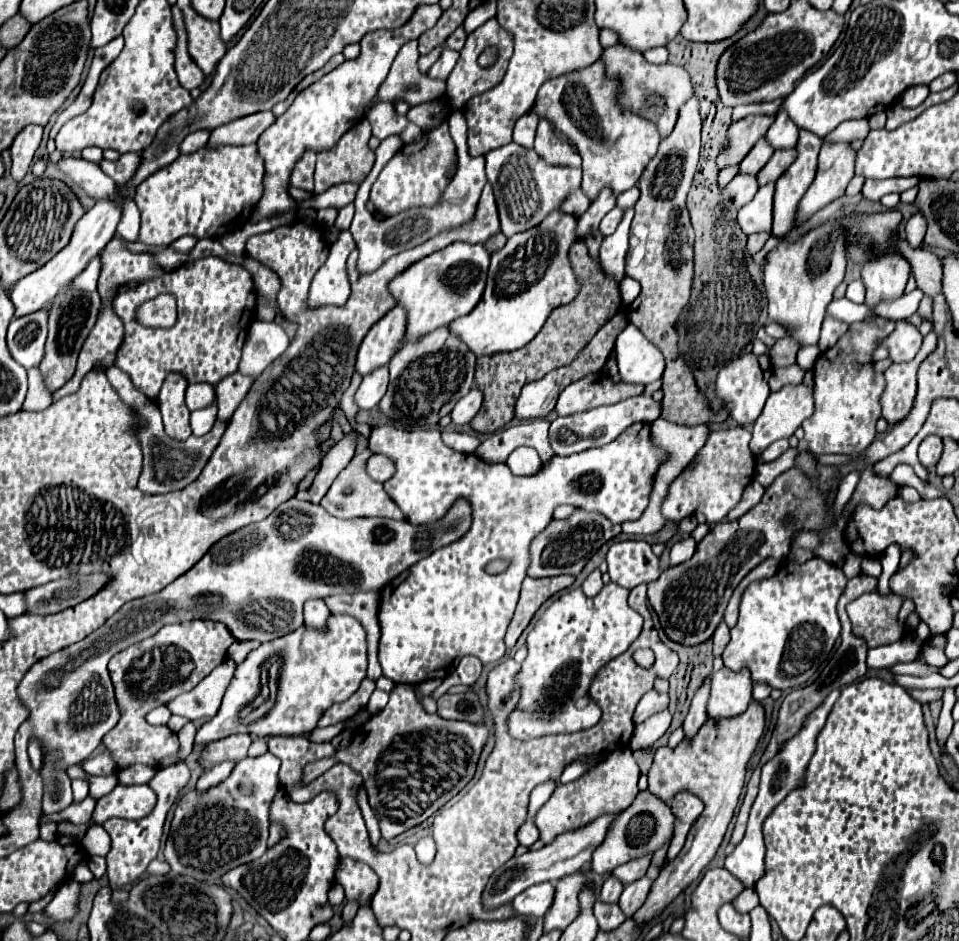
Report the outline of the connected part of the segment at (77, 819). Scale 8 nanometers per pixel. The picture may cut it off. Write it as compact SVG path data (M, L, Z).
M87 796L83 802L71 804L71 806L65 808L63 812L57 812L57 814L51 814L51 816L43 816L43 818L55 820L55 822L69 820L69 822L73 822L73 824L77 824L77 826L85 826L85 824L91 820L93 808L95 808L95 800L93 800L91 796Z

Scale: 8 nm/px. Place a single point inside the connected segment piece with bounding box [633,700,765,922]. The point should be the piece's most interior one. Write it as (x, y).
(712, 766)

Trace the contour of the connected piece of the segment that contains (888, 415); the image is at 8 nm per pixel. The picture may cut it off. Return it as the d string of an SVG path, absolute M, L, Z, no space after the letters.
M932 330L923 338L923 344L913 362L891 364L883 372L887 384L881 394L881 406L883 418L887 422L899 422L911 412L917 394L917 368L936 346L937 335Z

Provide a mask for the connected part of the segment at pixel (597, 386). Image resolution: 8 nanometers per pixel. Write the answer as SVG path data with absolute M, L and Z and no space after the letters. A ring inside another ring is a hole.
M589 374L573 384L569 384L557 400L557 416L571 416L577 412L587 412L597 404L615 404L625 398L637 396L644 391L641 384L613 384L607 374Z

